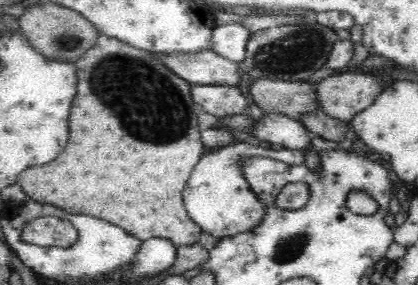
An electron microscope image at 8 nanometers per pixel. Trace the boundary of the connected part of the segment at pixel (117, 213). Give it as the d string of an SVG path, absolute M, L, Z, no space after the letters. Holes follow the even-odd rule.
M101 34L95 46L76 62L76 72L79 77L79 93L75 97L77 107L71 107L71 131L67 149L63 149L63 153L51 163L21 172L16 182L31 199L75 213L83 211L91 215L101 215L99 219L123 227L127 233L140 240L147 241L152 237L167 238L177 247L197 243L202 229L191 220L183 205L183 189L191 177L191 171L204 155L204 143L197 122L200 108L192 99L192 85L171 69L167 69L167 65L158 55L123 44L123 41L104 34ZM95 91L103 91L103 107L97 97L99 93ZM155 203L169 203L181 207L157 207Z

